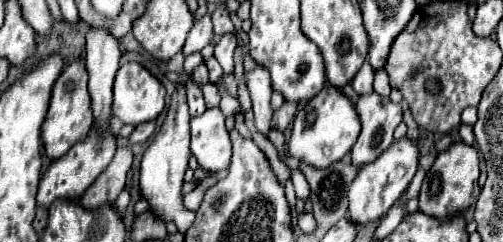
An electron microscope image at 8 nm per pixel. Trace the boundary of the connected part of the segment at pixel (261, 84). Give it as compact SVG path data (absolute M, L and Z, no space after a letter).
M254 64L254 68L244 74L244 78L246 78L250 98L252 98L252 110L254 110L256 128L258 128L260 134L266 136L268 130L270 130L270 120L272 120L270 76L266 74L266 70L262 70L262 66Z

